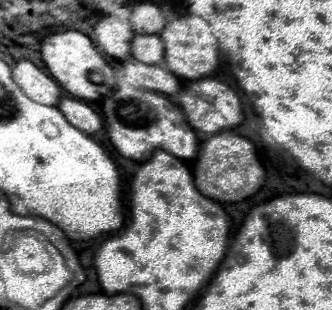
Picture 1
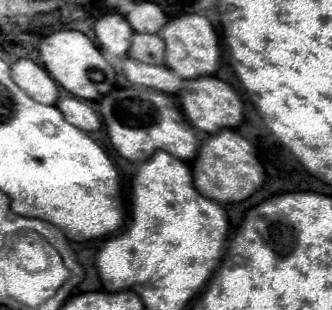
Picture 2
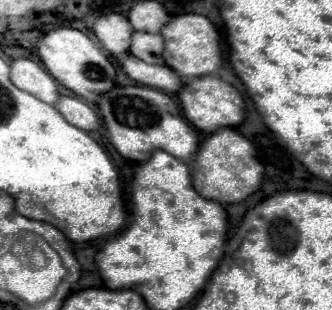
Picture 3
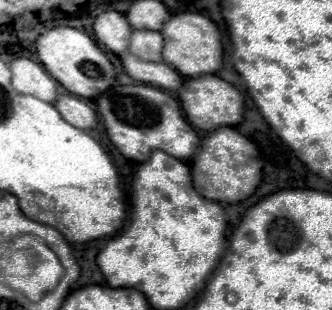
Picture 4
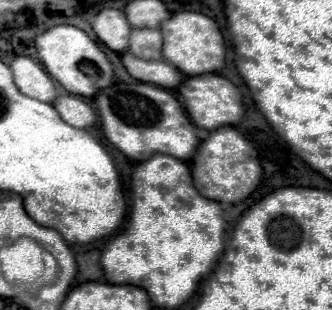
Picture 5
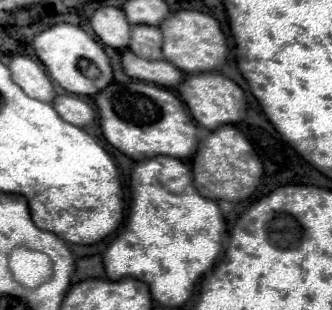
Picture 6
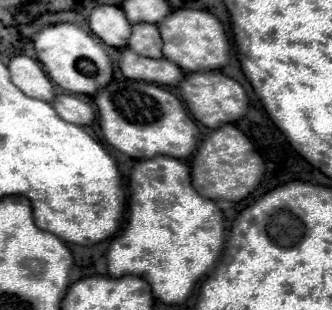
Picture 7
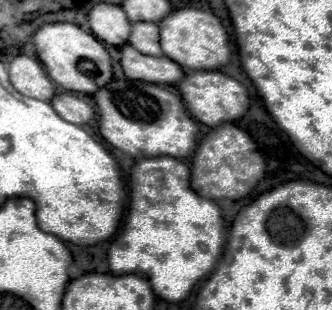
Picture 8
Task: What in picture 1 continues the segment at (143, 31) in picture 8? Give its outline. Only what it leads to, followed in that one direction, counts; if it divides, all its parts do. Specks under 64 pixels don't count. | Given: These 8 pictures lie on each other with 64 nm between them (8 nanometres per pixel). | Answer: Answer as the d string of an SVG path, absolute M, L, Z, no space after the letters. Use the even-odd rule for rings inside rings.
M136 34L132 38L132 52L130 56L144 64L164 64L164 44L160 36L144 36Z

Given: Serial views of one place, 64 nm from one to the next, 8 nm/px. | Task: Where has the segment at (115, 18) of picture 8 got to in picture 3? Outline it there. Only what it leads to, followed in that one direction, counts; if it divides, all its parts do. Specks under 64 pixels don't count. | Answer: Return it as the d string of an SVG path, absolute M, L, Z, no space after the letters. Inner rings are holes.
M116 12L102 14L94 24L96 38L100 40L102 48L110 54L128 52L132 32L134 32L134 28L128 24L128 20Z

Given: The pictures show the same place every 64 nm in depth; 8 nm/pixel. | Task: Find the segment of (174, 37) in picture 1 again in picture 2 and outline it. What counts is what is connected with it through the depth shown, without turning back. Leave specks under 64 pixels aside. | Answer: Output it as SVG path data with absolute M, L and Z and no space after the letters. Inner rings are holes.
M184 14L170 20L158 34L166 42L166 66L174 70L178 76L198 78L214 74L218 70L220 46L218 46L218 36L208 18L200 14Z

